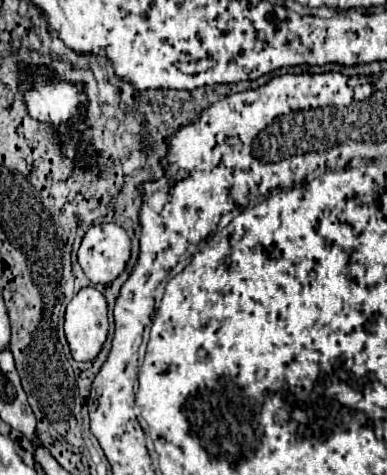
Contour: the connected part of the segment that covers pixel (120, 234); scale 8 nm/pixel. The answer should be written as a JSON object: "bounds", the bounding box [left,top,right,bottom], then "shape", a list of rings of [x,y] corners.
{"bounds":[78,223,132,285],"shape":[[[114,223],[94,225],[82,239],[78,263],[94,285],[104,285],[126,269],[130,253],[132,241],[122,227]]]}

